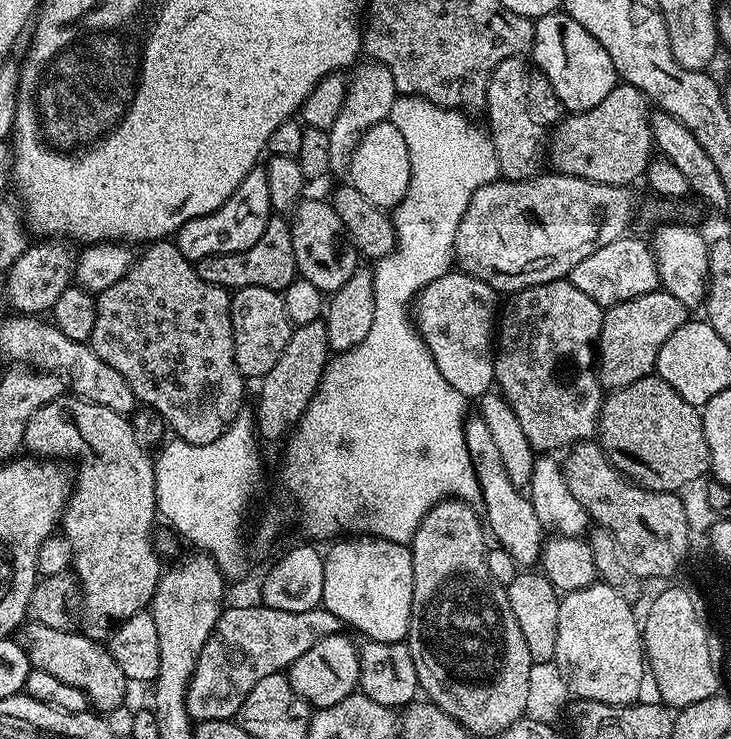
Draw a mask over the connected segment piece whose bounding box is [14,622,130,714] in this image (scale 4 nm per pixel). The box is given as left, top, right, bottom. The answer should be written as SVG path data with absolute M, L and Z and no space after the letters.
M28 622L15 633L14 638L26 650L26 658L38 670L46 670L46 674L54 674L62 682L70 686L78 686L88 696L88 703L97 713L107 714L115 708L125 707L130 681L122 674L122 666L114 662L103 643L83 636L80 630L67 632L53 630L51 626L42 626Z

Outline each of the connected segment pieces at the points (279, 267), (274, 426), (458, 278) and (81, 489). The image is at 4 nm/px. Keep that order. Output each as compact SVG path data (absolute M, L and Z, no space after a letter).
M273 214L266 222L266 230L262 230L262 238L258 238L258 242L250 246L250 250L214 254L195 261L195 265L198 278L202 278L202 282L210 282L219 288L235 290L246 286L266 286L266 290L283 293L290 282L298 279L291 223L283 215Z
M323 319L293 327L290 342L286 342L278 362L274 362L274 370L267 372L259 381L260 397L256 400L254 427L261 441L283 441L297 427L300 417L304 415L318 390L329 359L330 349Z
M453 270L424 287L421 292L417 293L414 302L414 322L417 331L426 342L427 348L431 350L439 373L466 400L472 400L472 398L486 393L495 383L494 331L498 316L496 300L498 300L498 293L486 285L486 282L482 282L481 279L476 279L468 273Z
M62 394L54 398L52 402L46 402L42 410L34 410L30 422L26 422L26 434L24 435L24 448L29 453L35 454L40 458L59 458L64 462L76 460L74 472L74 487L72 497L68 500L68 507L64 510L62 517L62 534L70 542L72 547L71 567L76 573L76 579L80 582L80 594L82 597L82 616L89 620L96 628L104 628L115 625L121 620L128 620L134 614L145 611L151 605L156 587L162 575L160 568L160 556L156 553L156 544L152 541L152 523L158 520L158 468L148 457L149 449L140 443L140 437L136 434L133 421L122 414L114 414L114 410L109 410L106 406L98 406L94 402L84 400L80 396Z

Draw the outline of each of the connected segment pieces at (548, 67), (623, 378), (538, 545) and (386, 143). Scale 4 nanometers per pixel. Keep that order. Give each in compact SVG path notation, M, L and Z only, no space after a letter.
M561 10L551 12L535 21L532 29L532 47L530 49L530 60L533 65L544 75L552 87L552 95L569 113L585 112L618 83L618 77L614 70L614 62L606 50L602 50L602 42L585 30L579 22L574 22L568 13Z
M657 290L613 304L604 313L604 325L598 341L598 375L605 389L615 390L638 382L638 378L653 375L656 370L658 350L662 342L690 318L690 309L682 306L674 294Z
M469 415L464 421L466 434L466 450L470 450L470 462L476 471L478 486L480 487L480 500L484 504L482 516L486 521L487 531L495 543L518 566L532 566L539 561L540 551L544 548L546 533L542 522L538 522L538 514L534 514L532 501L523 491L516 489L508 468L504 465L504 452L492 433L492 428L480 416Z
M389 119L370 126L348 162L346 176L361 194L366 194L366 198L374 202L374 206L385 210L395 209L402 198L406 198L406 190L410 186L410 150L406 150L402 130L398 130L398 126L394 126Z

